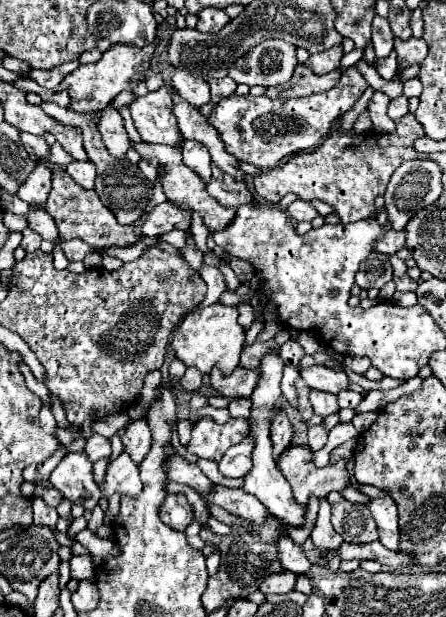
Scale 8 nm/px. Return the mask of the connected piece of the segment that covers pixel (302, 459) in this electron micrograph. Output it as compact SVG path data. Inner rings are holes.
M291 445L287 451L283 451L283 455L279 455L279 469L291 483L293 497L301 507L305 507L309 503L309 497L325 499L331 491L343 491L345 487L351 485L351 475L347 471L349 459L339 459L335 465L327 465L327 467L319 469L313 463L313 455L315 453L307 445Z

